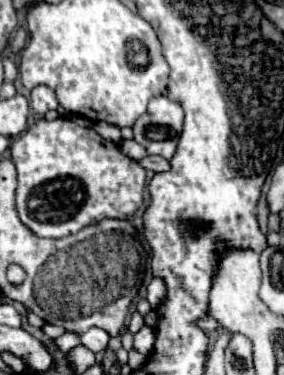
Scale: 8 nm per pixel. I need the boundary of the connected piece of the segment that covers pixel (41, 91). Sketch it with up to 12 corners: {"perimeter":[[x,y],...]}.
{"perimeter":[[49,86],[31,90],[31,108],[37,114],[57,110],[55,90]]}

